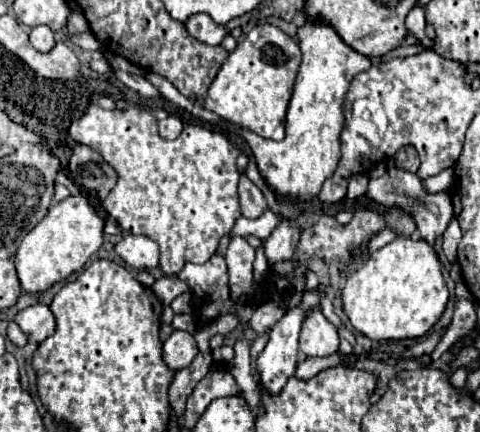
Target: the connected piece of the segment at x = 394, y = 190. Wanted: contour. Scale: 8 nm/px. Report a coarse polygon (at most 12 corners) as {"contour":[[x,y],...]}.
{"contour":[[391,167],[367,197],[411,211],[429,245],[453,219],[451,197],[427,193],[417,173]]}

